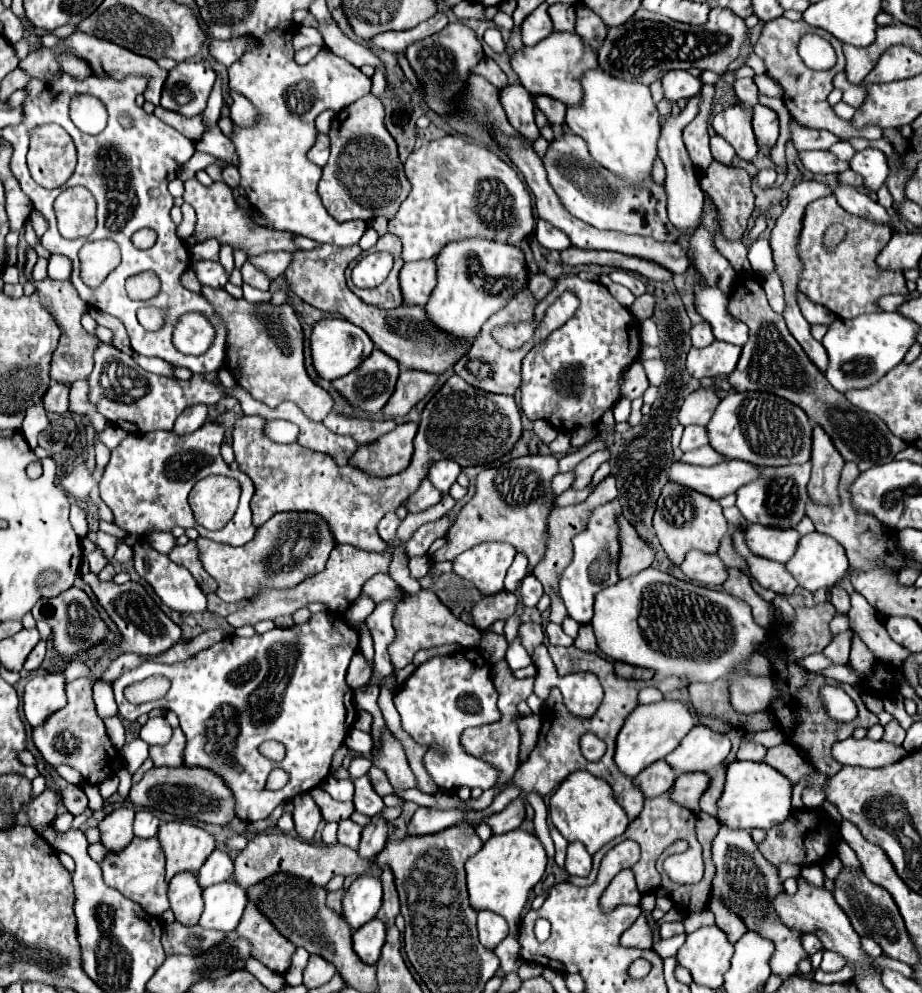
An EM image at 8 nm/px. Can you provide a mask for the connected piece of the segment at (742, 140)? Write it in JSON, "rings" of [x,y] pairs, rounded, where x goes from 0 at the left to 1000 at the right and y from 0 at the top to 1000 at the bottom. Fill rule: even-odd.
{"rings":[[[790,107],[772,119],[772,129],[790,145],[796,147],[800,159],[813,163],[822,155],[820,137],[813,127],[813,113],[807,113],[803,107]]]}

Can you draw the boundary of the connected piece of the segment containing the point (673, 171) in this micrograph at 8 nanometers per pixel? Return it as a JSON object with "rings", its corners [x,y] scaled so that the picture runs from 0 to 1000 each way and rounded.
{"rings":[[[751,99],[751,101],[746,101],[744,111],[740,111],[735,117],[725,117],[722,123],[718,125],[716,139],[714,139],[714,157],[718,159],[718,163],[722,167],[725,218],[729,222],[729,226],[735,228],[740,234],[751,234],[757,228],[757,222],[761,216],[761,203],[764,203],[764,193],[757,187],[753,165],[751,165],[751,161],[742,149],[742,143],[740,143],[740,129],[746,123],[751,123],[753,117],[757,115],[757,103],[759,103],[759,99]]]}

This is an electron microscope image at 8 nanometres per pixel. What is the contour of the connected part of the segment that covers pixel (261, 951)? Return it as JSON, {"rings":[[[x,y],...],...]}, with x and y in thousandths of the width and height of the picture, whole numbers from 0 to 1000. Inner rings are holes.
{"rings":[[[269,908],[256,939],[260,945],[271,949],[271,961],[282,967],[291,977],[308,981],[315,975],[321,953],[306,945],[302,937],[293,933],[291,924],[284,924],[284,920],[280,920],[280,914],[273,908]]]}

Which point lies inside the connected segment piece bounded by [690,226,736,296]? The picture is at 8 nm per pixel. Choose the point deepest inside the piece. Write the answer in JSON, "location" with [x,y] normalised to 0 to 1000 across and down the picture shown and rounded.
{"location":[773,269]}

